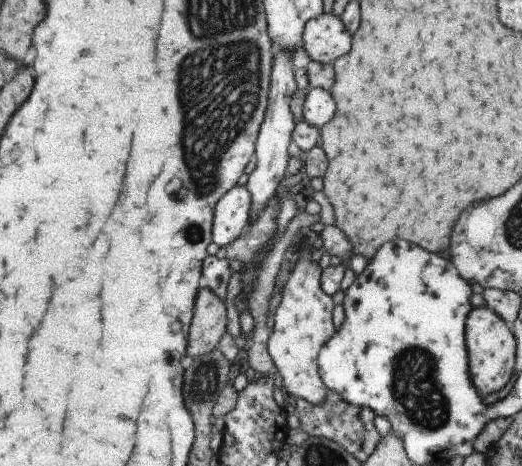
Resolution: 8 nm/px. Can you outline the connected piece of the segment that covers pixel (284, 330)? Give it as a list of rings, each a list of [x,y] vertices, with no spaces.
[[[311,237],[299,245],[298,259],[284,284],[281,301],[274,311],[273,330],[269,339],[269,352],[278,368],[278,378],[287,398],[298,397],[314,405],[324,404],[330,389],[322,381],[319,357],[337,331],[334,323],[336,303],[322,287],[324,270],[312,259]]]

